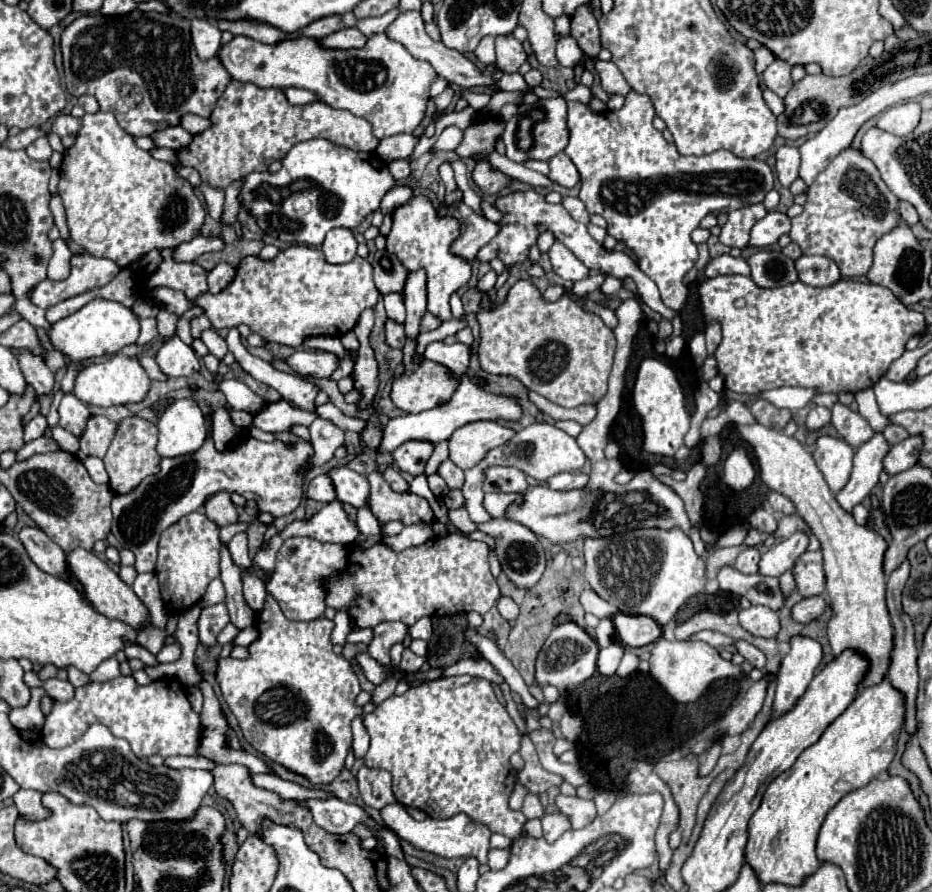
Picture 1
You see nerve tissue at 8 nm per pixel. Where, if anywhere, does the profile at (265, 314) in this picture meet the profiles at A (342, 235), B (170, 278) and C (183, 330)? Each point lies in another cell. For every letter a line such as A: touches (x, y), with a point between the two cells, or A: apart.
A: touches (333, 262)
B: touches (178, 290)
C: touches (192, 307)

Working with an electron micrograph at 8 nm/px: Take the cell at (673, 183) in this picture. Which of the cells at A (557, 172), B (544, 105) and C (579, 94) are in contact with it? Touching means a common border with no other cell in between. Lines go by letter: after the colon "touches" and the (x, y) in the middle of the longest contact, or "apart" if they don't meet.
A: touches (574, 166)
B: touches (567, 127)
C: touches (579, 101)

